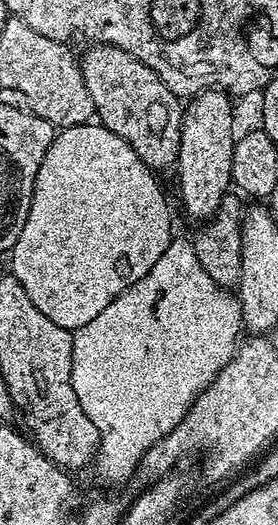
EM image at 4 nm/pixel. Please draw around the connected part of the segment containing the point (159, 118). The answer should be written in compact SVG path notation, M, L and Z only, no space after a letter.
M94 44L80 63L97 121L120 136L145 166L161 172L175 165L182 139L183 103L148 64L115 46Z

